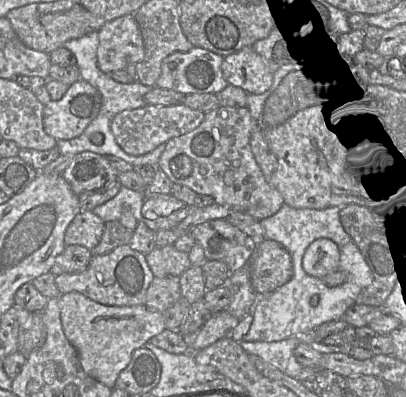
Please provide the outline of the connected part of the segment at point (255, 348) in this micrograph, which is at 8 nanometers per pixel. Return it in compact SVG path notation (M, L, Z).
M290 337L278 342L248 342L241 340L239 344L247 354L256 355L284 374L298 379L303 367L296 360L294 350L300 342L299 338Z

